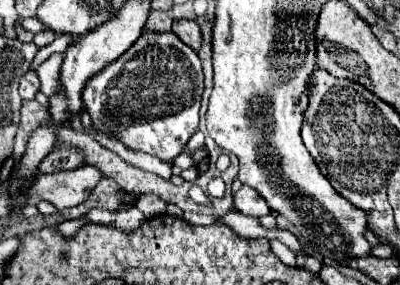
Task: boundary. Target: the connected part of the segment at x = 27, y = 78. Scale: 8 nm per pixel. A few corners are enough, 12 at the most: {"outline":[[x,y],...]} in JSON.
{"outline":[[33,70],[23,76],[19,94],[23,100],[35,98],[39,78]]}

